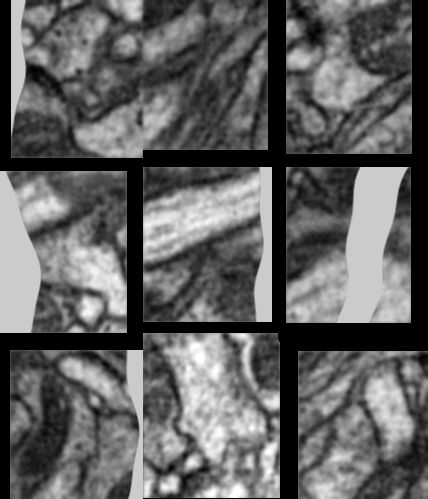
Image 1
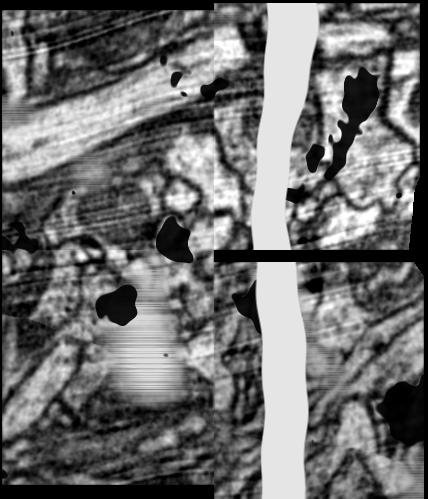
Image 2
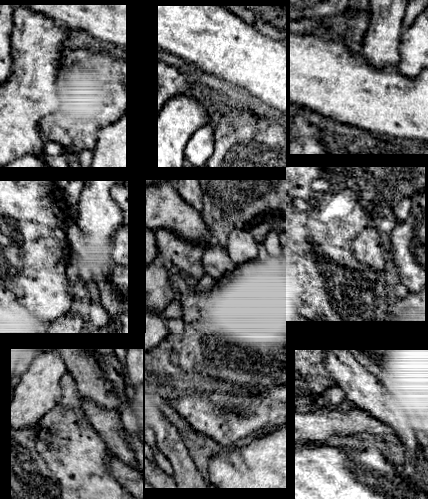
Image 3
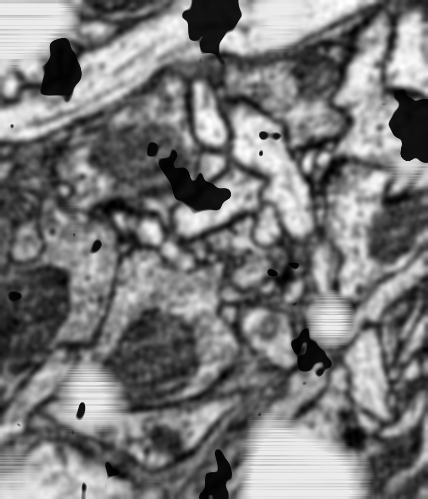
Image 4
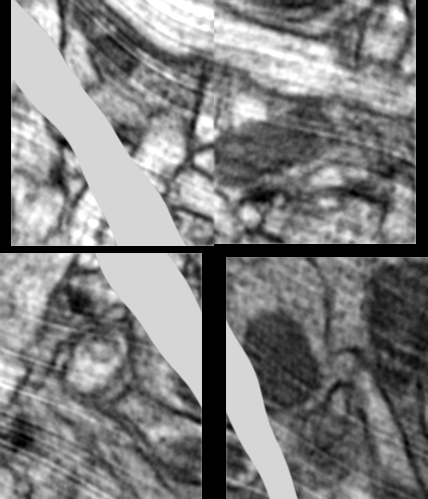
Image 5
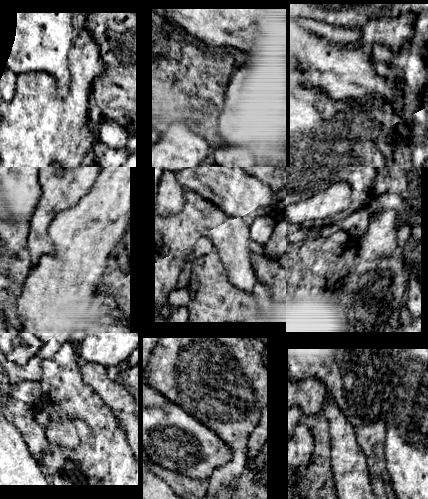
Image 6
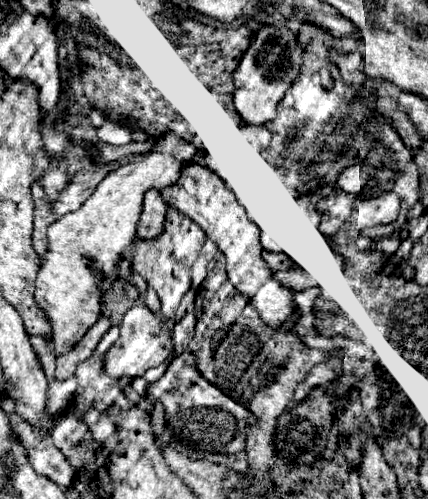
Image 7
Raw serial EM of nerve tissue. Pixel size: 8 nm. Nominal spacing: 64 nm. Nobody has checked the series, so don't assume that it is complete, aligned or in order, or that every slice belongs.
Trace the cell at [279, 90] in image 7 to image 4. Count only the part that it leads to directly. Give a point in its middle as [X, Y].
[209, 127]

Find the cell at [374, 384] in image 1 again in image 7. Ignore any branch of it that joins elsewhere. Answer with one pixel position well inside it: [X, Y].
[65, 291]

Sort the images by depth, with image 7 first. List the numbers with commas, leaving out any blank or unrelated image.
7, 6, 5, 4, 3, 2, 1

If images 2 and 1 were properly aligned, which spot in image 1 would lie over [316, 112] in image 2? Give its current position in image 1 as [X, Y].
[172, 384]

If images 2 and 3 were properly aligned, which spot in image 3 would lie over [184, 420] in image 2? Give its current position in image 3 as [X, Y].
[208, 379]

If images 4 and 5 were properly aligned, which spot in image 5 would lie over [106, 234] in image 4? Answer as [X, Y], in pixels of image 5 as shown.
[296, 218]

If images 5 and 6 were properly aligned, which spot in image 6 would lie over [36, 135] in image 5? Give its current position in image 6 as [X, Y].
[75, 117]

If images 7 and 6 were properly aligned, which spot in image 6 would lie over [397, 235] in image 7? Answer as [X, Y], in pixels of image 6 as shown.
[350, 218]

